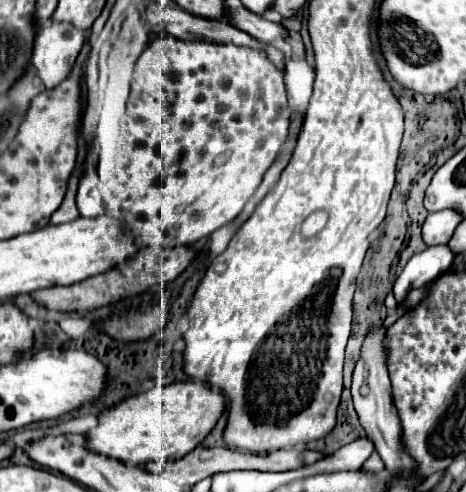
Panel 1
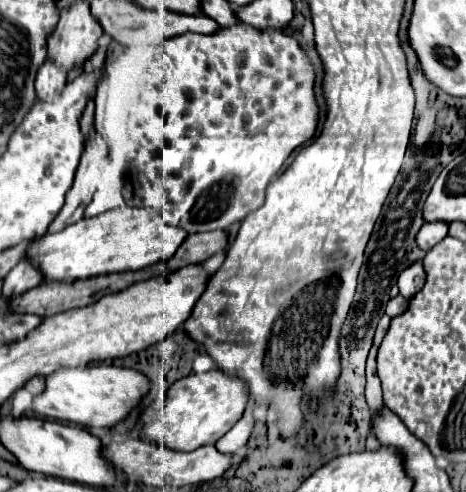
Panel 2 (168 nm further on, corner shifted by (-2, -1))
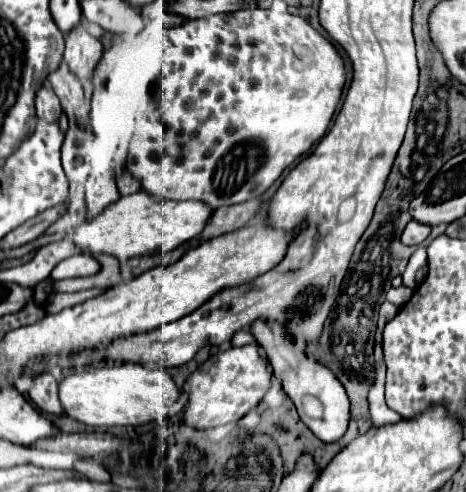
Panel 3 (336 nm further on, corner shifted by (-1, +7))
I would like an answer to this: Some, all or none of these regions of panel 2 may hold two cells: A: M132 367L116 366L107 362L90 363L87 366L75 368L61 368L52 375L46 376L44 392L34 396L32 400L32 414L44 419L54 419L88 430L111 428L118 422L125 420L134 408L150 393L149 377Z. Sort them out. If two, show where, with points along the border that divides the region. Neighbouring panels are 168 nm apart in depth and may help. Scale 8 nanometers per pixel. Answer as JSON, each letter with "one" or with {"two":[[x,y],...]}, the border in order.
{"A":"one"}

